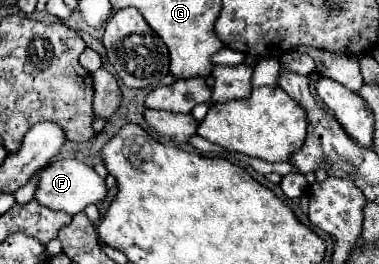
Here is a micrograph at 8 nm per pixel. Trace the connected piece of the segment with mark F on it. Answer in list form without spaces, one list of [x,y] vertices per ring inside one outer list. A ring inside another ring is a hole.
[[[55,160],[41,170],[41,182],[35,198],[51,210],[61,210],[69,216],[75,216],[77,212],[83,212],[89,204],[103,202],[107,198],[107,186],[105,180],[87,164],[81,164],[77,160]]]

